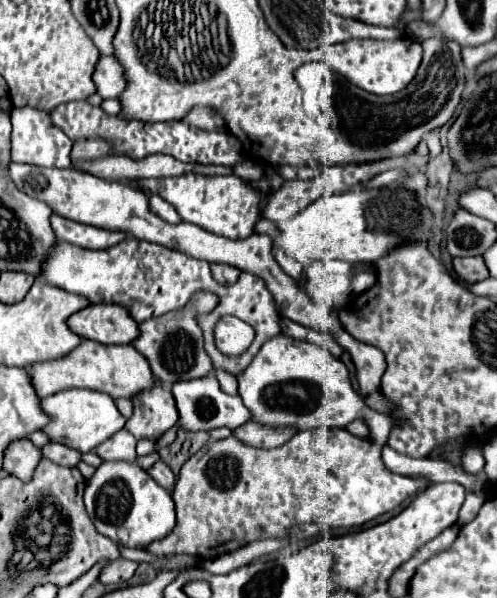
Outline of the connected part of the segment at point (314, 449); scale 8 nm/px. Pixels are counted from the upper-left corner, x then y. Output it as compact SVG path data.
M317 427L317 429L307 429L307 431L299 431L291 441L287 441L285 445L281 447L275 447L275 449L259 449L259 447L251 447L251 445L245 445L243 441L239 441L237 437L227 437L227 439L221 439L221 441L213 441L205 447L207 451L199 457L193 455L191 459L185 461L185 465L181 467L181 473L179 473L179 481L177 481L177 487L173 491L173 501L175 501L175 509L177 509L177 525L175 529L161 541L153 541L153 545L149 545L149 551L155 553L155 555L171 555L171 553L187 553L187 555L193 555L193 557L199 557L199 559L213 559L217 555L223 555L223 553L231 553L231 551L237 551L239 547L251 543L251 541L257 541L257 539L267 539L267 537L283 537L285 531L293 525L299 525L299 523L321 523L321 525L327 525L327 527L357 527L357 525L363 525L391 509L395 509L401 501L405 501L407 497L411 497L413 493L417 493L419 489L427 487L429 483L427 481L421 481L421 479L413 479L413 477L403 477L403 475L395 475L391 473L389 469L385 469L385 463L381 461L381 445L373 445L371 439L361 439L361 437L355 437L351 435L347 429L327 429L327 427Z

